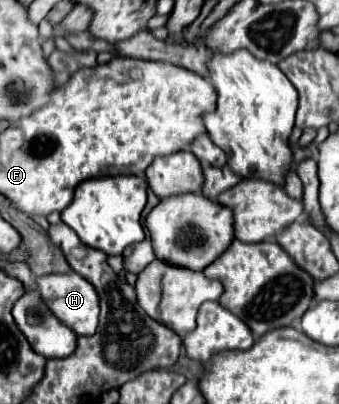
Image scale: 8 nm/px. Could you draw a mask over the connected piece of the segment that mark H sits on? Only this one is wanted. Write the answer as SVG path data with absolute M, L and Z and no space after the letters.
M74 271L64 273L64 275L44 275L44 277L38 277L38 291L42 295L42 301L52 309L58 321L68 325L76 335L96 333L98 313L100 313L98 293L84 277L80 277Z

